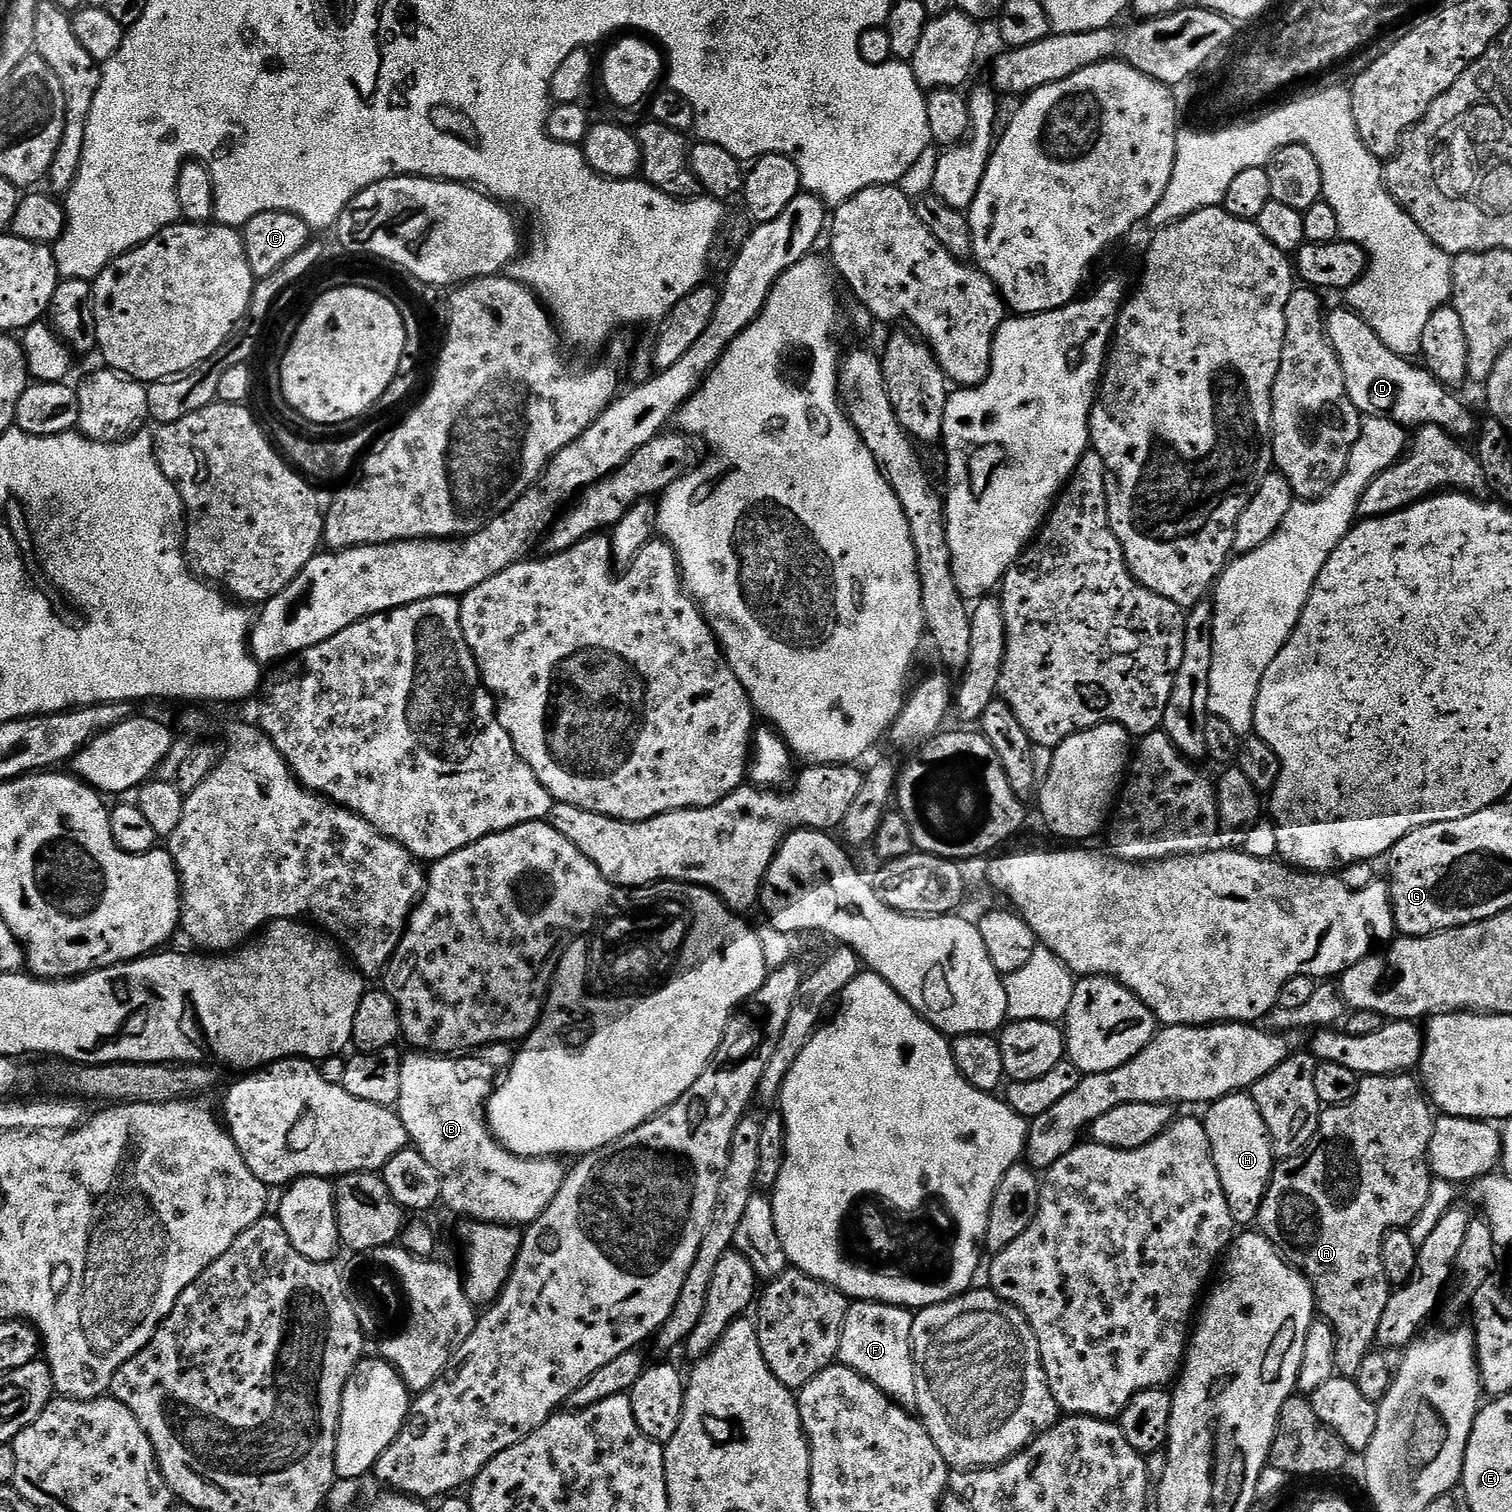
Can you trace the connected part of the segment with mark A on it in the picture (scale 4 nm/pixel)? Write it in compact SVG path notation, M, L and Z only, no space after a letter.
M1415 1075L1363 1077L1358 1086L1358 1094L1350 1102L1333 1108L1325 1107L1321 1111L1320 1128L1316 1132L1316 1139L1311 1147L1301 1155L1291 1156L1289 1160L1280 1160L1273 1167L1272 1177L1268 1183L1268 1190L1264 1195L1260 1213L1256 1215L1256 1224L1260 1235L1265 1236L1293 1268L1300 1269L1307 1276L1316 1293L1319 1315L1336 1329L1338 1333L1336 1371L1339 1375L1354 1378L1358 1374L1358 1368L1362 1366L1364 1359L1374 1351L1374 1345L1377 1343L1378 1326L1384 1317L1390 1295L1388 1275L1384 1269L1384 1239L1388 1237L1389 1232L1407 1229L1409 1227L1407 1224L1414 1223L1423 1214L1424 1207L1427 1206L1428 1199L1432 1196L1434 1177L1428 1151L1432 1146L1432 1135L1437 1121L1437 1117L1432 1116L1432 1112L1434 1113L1433 1105L1426 1095L1421 1081Z

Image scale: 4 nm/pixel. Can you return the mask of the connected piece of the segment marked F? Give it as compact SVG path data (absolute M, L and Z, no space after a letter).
M875 1300L853 1303L848 1309L846 1326L840 1343L839 1363L862 1374L878 1390L882 1390L896 1404L915 1409L918 1402L920 1377L912 1351L912 1331L915 1315L899 1304L882 1304Z

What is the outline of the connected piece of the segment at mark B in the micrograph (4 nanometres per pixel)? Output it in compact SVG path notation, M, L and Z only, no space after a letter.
M492 1046L483 1054L460 1054L455 1058L444 1054L425 1054L419 1050L413 1051L413 1056L405 1055L402 1059L402 1094L398 1111L414 1148L440 1175L440 1199L444 1204L448 1203L458 1215L469 1221L531 1226L554 1202L564 1185L566 1168L556 1158L515 1156L488 1127L486 1109L497 1083L496 1068L503 1069L510 1060L510 1052L506 1049L504 1046Z

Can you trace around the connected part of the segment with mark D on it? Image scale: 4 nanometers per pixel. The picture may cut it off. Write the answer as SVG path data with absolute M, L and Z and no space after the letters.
M1343 310L1344 312L1329 311L1326 316L1326 327L1328 329L1328 341L1332 344L1332 349L1336 352L1336 357L1340 359L1342 374L1346 382L1346 390L1350 402L1358 411L1368 418L1387 418L1393 420L1405 430L1419 430L1425 425L1446 430L1450 435L1457 438L1468 438L1471 432L1475 433L1478 428L1478 420L1472 417L1472 412L1455 396L1455 391L1449 390L1440 381L1432 377L1432 373L1422 366L1415 368L1411 359L1394 354L1370 330L1370 326L1356 312Z

